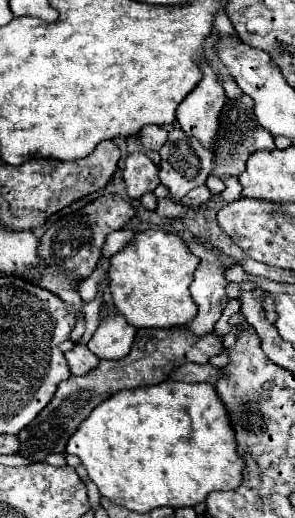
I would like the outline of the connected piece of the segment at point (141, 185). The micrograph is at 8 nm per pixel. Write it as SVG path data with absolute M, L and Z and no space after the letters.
M131 153L125 159L123 179L131 199L139 199L143 193L155 191L155 187L159 185L157 167L145 153Z

